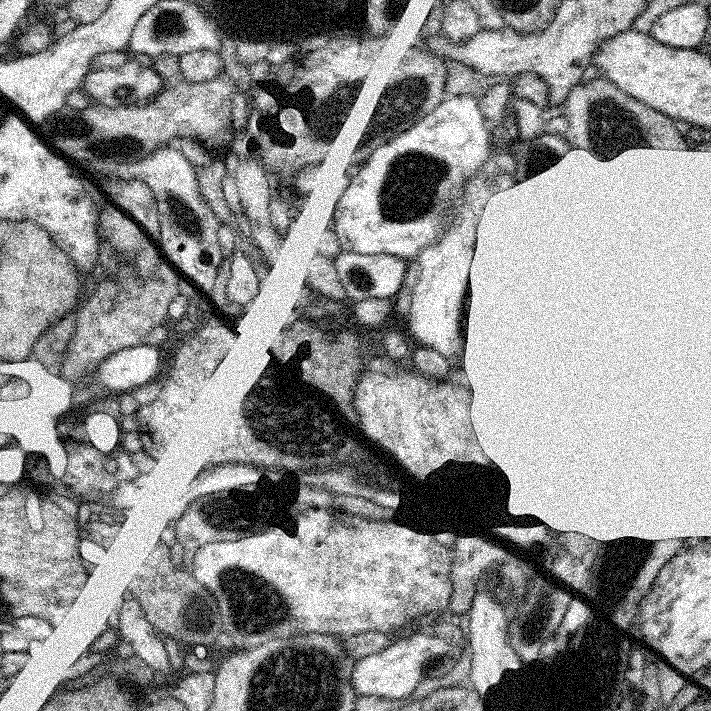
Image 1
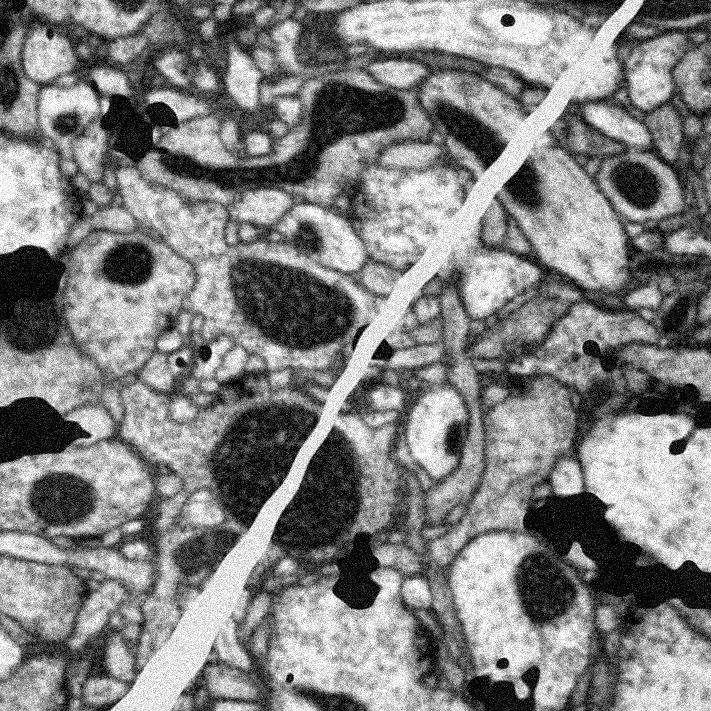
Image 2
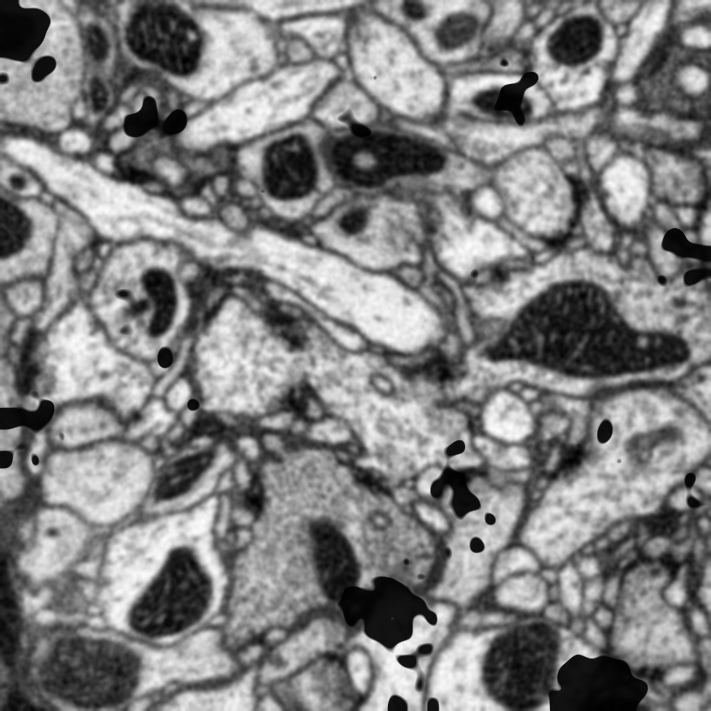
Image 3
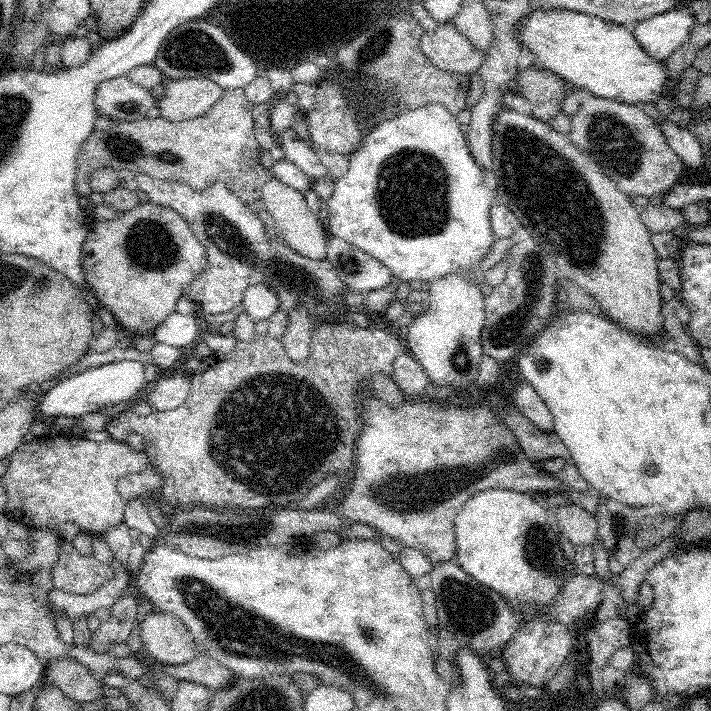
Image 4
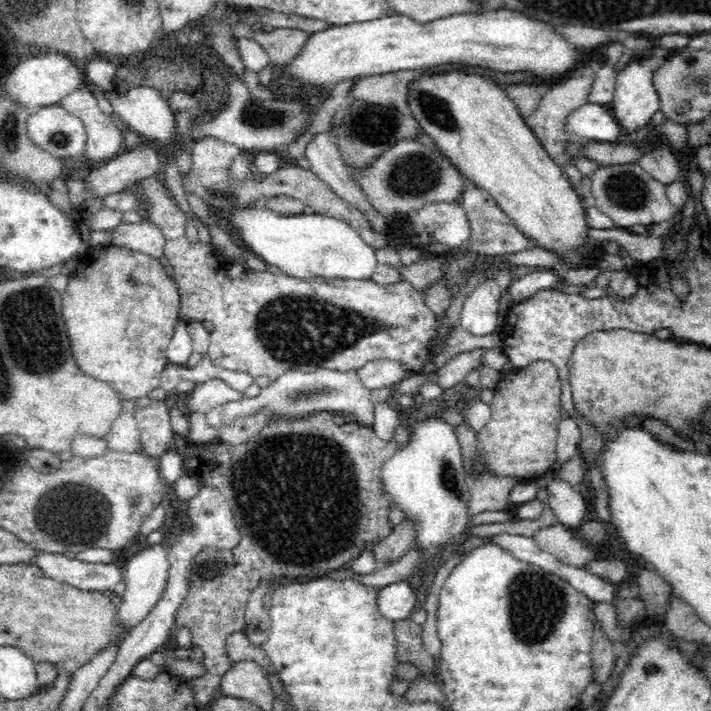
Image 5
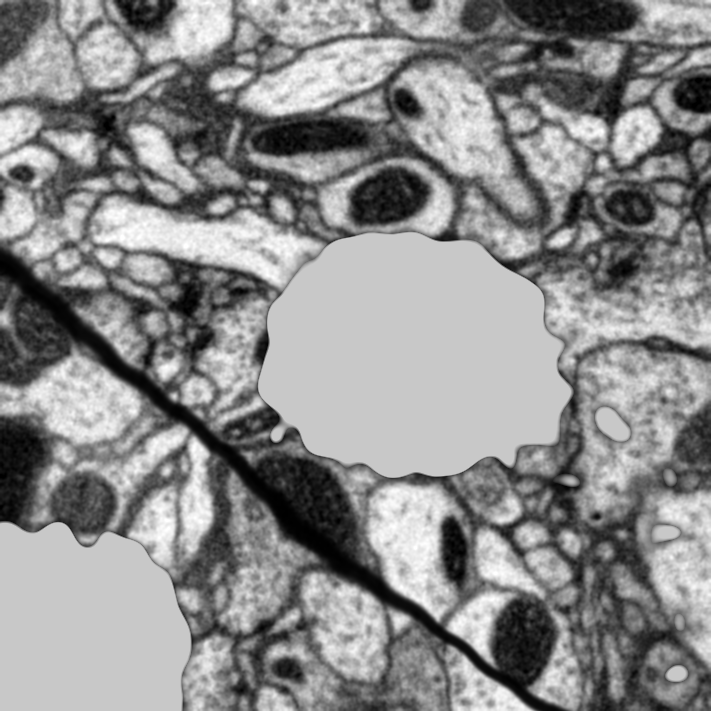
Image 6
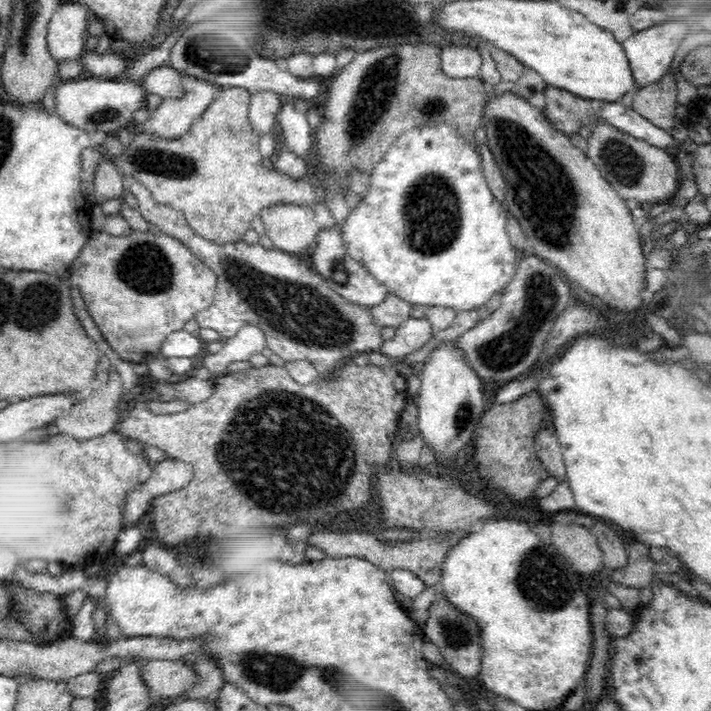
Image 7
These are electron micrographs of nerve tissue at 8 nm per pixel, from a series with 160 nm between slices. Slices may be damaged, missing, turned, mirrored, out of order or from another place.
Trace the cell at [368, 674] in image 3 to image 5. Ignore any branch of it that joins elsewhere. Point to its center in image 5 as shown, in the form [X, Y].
[396, 601]

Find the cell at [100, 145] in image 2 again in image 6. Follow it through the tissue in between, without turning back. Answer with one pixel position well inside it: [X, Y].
[81, 146]

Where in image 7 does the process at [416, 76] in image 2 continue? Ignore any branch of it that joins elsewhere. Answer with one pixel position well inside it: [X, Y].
[455, 62]

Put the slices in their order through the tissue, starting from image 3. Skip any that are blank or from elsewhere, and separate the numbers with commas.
3, 6, 5, 2, 7, 4, 1

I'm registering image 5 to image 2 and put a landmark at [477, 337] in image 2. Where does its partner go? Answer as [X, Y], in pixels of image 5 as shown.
[471, 333]

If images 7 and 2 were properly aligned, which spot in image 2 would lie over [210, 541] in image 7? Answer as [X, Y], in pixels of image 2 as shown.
[203, 534]

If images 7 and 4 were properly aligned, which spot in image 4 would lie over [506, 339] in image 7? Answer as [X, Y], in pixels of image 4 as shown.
[502, 326]

